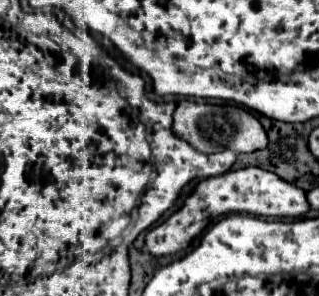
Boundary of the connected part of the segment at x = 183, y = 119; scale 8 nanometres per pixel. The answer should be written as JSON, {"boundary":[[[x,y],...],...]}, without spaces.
{"boundary":[[[181,101],[173,117],[175,137],[187,141],[199,153],[219,153],[231,149],[235,153],[251,153],[267,147],[267,133],[263,125],[245,109],[237,105],[211,105],[211,103],[193,103]]]}

